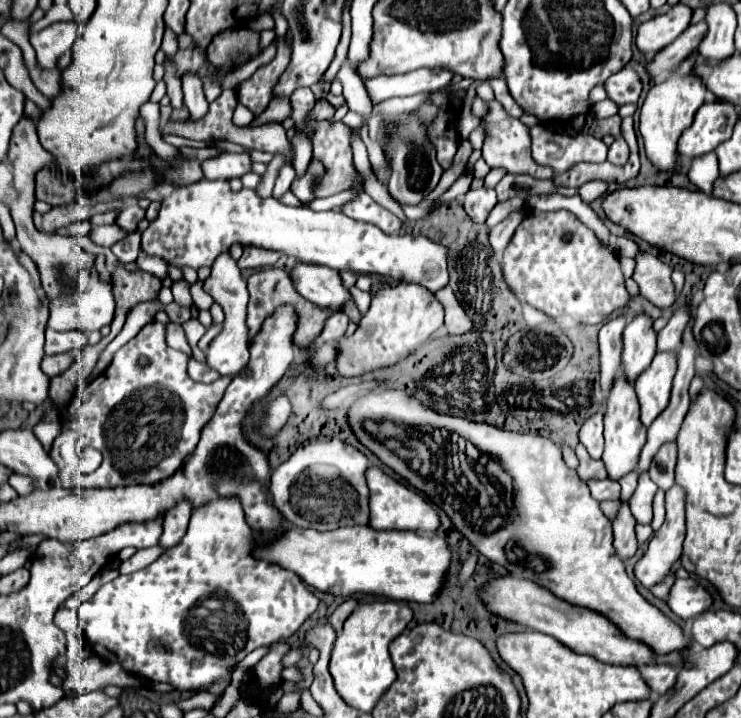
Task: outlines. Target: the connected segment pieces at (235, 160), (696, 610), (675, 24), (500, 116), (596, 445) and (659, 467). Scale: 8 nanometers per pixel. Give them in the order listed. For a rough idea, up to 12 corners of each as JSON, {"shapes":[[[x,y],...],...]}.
{"shapes":[[[222,154],[202,164],[208,180],[232,180],[248,174],[248,154]],[[676,578],[666,604],[682,620],[710,608],[710,594],[692,578]],[[678,2],[640,24],[646,54],[674,42],[688,28],[692,8]],[[488,102],[482,158],[510,174],[552,178],[530,156],[530,132]],[[604,410],[592,414],[580,430],[580,442],[592,458],[604,450]],[[676,444],[658,450],[652,482],[664,492],[674,486]]]}

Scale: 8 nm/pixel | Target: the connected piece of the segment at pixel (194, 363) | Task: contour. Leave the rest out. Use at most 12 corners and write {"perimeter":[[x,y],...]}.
{"perimeter":[[196,358],[188,362],[192,380],[206,382],[218,380],[218,374]]}

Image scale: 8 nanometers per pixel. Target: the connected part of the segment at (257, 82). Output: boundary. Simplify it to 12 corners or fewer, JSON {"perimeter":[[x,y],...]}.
{"perimeter":[[280,42],[270,64],[236,90],[238,102],[262,114],[272,86],[288,66],[288,42]]}

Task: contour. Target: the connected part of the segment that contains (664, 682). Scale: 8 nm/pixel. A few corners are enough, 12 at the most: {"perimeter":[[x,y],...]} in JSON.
{"perimeter":[[644,666],[638,672],[652,696],[666,694],[676,682],[672,666]]}

